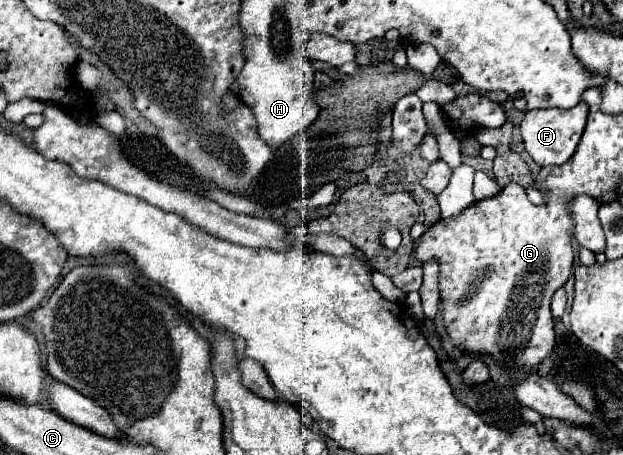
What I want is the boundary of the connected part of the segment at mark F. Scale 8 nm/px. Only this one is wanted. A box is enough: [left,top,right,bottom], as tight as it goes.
[521,102,589,166]

